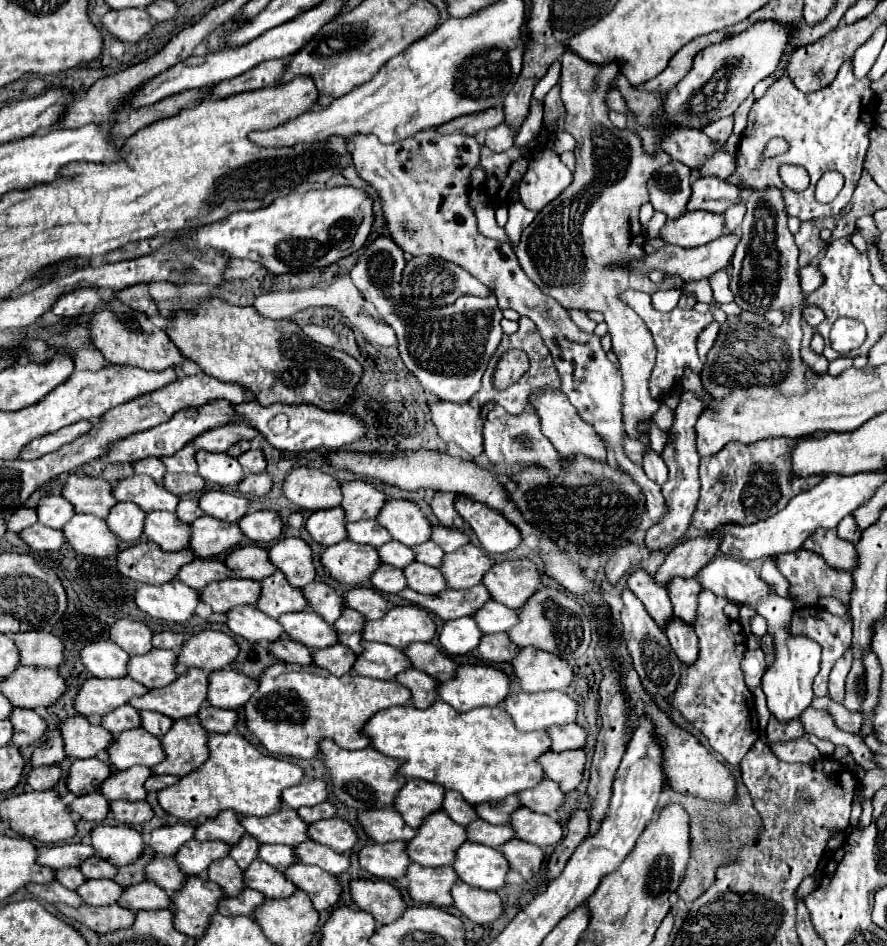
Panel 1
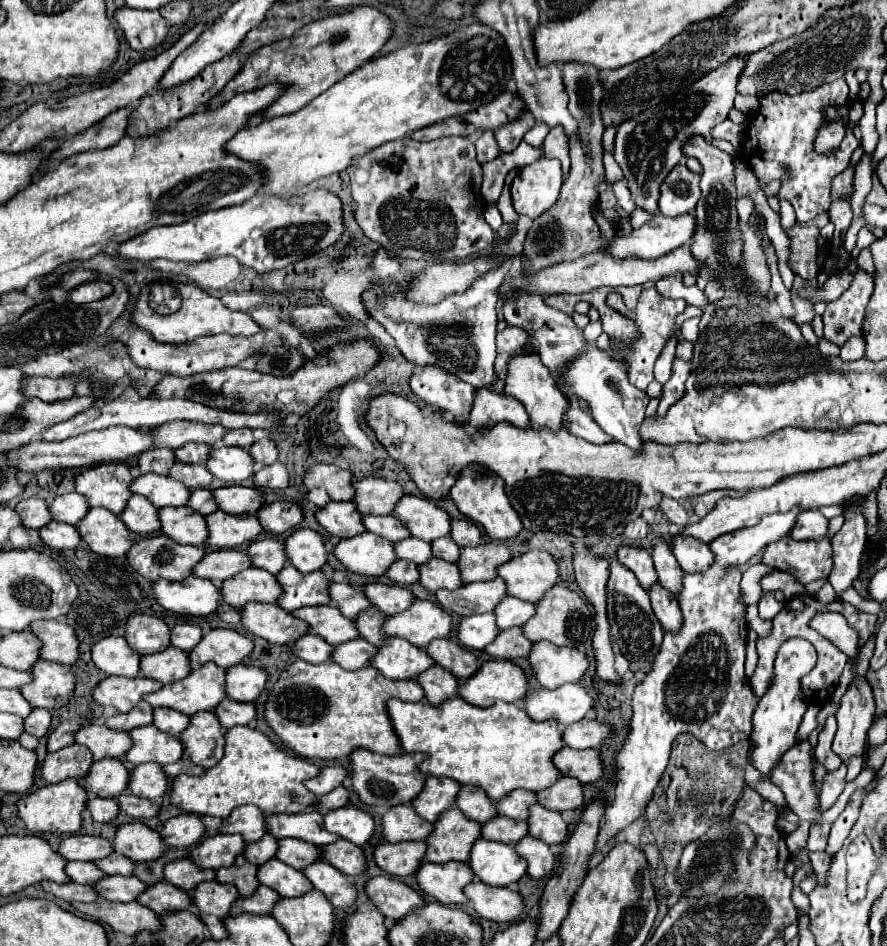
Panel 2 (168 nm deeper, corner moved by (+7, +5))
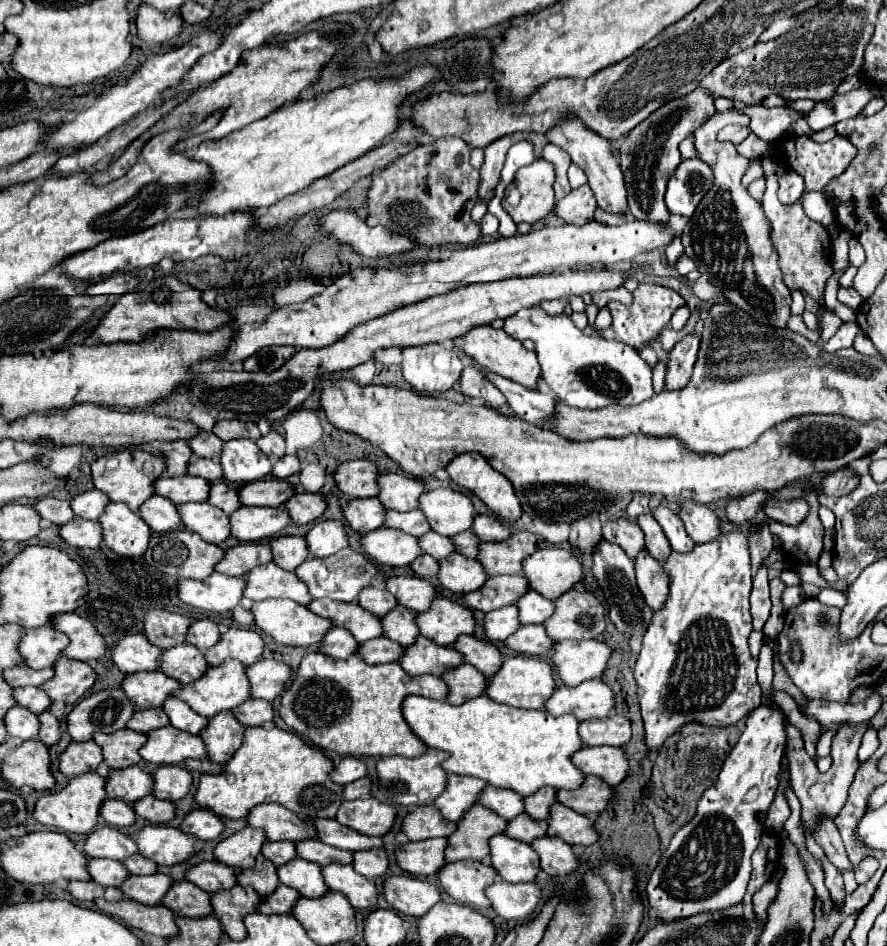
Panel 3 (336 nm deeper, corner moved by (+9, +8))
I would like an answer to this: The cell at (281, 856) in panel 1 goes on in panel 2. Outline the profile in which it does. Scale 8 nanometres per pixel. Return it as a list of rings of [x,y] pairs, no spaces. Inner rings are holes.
[[[285,838],[281,840],[277,858],[297,870],[303,870],[315,862],[321,860],[321,848],[303,840],[295,840],[295,838]]]

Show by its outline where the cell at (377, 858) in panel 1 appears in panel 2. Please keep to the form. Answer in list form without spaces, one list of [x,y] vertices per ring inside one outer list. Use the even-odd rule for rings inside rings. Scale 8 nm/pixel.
[[[381,842],[375,848],[375,862],[391,876],[413,876],[423,864],[425,842]]]

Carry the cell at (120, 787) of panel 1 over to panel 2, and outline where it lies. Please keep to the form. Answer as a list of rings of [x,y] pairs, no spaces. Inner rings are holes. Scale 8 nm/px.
[[[147,762],[137,766],[131,772],[133,782],[129,782],[129,792],[147,800],[161,800],[167,792],[167,774],[161,770],[159,764]]]

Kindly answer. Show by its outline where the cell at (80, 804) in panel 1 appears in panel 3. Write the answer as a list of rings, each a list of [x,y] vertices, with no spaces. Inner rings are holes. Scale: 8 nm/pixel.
[[[105,799],[99,813],[105,819],[105,823],[115,825],[115,827],[133,825],[135,819],[137,819],[133,807],[129,803],[125,803],[125,801],[119,801],[119,799]]]

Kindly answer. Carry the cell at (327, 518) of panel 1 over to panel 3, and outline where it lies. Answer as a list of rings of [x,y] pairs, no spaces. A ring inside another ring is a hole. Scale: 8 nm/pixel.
[[[375,497],[349,499],[345,505],[341,505],[341,511],[343,511],[343,517],[347,519],[347,525],[357,533],[379,529],[385,521],[383,519],[385,507]]]

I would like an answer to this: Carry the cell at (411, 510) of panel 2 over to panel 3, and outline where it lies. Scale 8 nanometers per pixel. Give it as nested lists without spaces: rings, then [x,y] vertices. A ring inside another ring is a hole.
[[[451,487],[427,491],[419,497],[419,507],[427,521],[431,523],[431,531],[453,537],[461,531],[467,531],[473,523],[475,511],[471,501]]]

